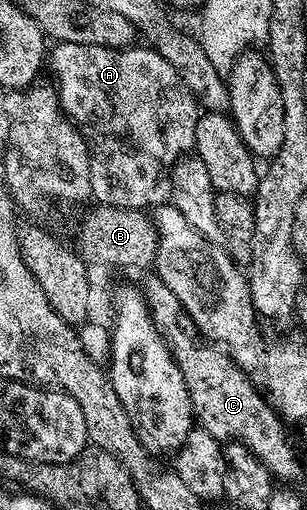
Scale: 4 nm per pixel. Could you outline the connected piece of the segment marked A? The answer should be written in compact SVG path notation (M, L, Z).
M59 42L49 48L48 67L54 70L53 82L62 111L88 145L92 169L91 196L103 207L127 207L133 211L157 209L169 204L170 171L179 159L194 151L196 121L200 114L198 100L188 85L184 85L177 69L168 65L158 51L146 45L112 49Z

